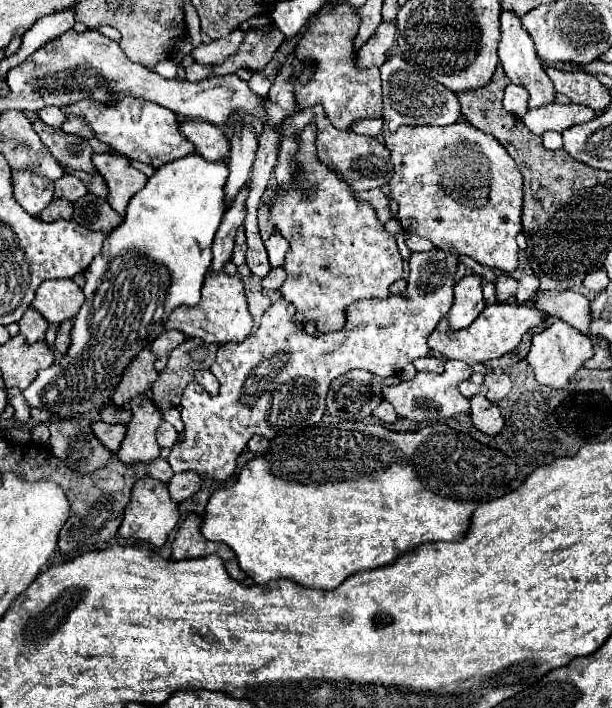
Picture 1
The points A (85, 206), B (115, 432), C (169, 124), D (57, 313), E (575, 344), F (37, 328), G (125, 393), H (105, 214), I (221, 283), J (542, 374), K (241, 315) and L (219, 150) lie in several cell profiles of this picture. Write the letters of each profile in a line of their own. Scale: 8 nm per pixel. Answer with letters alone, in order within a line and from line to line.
A H
B
C
D
E J
F
G
I K
L

